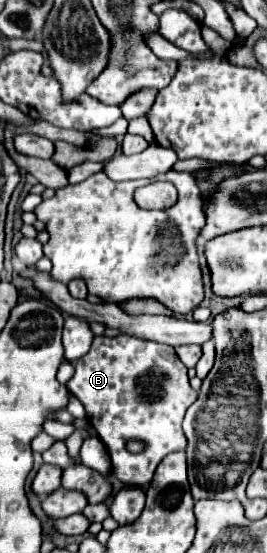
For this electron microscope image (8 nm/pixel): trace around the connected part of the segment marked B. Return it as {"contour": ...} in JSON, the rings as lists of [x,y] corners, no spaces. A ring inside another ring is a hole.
{"contour":[[[130,335],[94,337],[90,351],[76,361],[76,373],[68,381],[68,391],[74,393],[82,401],[90,425],[96,429],[100,441],[106,445],[112,457],[114,477],[126,485],[142,487],[144,483],[150,483],[158,463],[166,455],[186,449],[186,437],[182,433],[182,419],[184,419],[186,409],[196,401],[198,393],[190,387],[186,367],[180,363],[180,359],[174,353],[174,347],[170,345],[142,341]],[[132,439],[142,441],[144,451],[140,453],[128,451],[126,443]]]}

